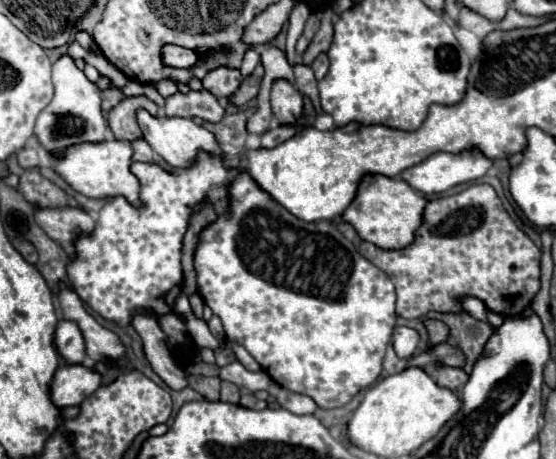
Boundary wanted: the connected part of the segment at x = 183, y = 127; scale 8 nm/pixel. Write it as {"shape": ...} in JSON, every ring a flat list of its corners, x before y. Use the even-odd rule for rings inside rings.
{"shape":[[137,111,137,121,139,127,143,131,145,141,151,145,151,149,163,157,171,167,175,169,187,169,187,165,191,165,191,161,195,161,195,153,199,153,199,149,203,149,205,153,217,153,219,151,219,143,215,139,215,135,211,131,207,131,203,125,195,123,193,119,181,119,181,117,151,117,147,111]]}

